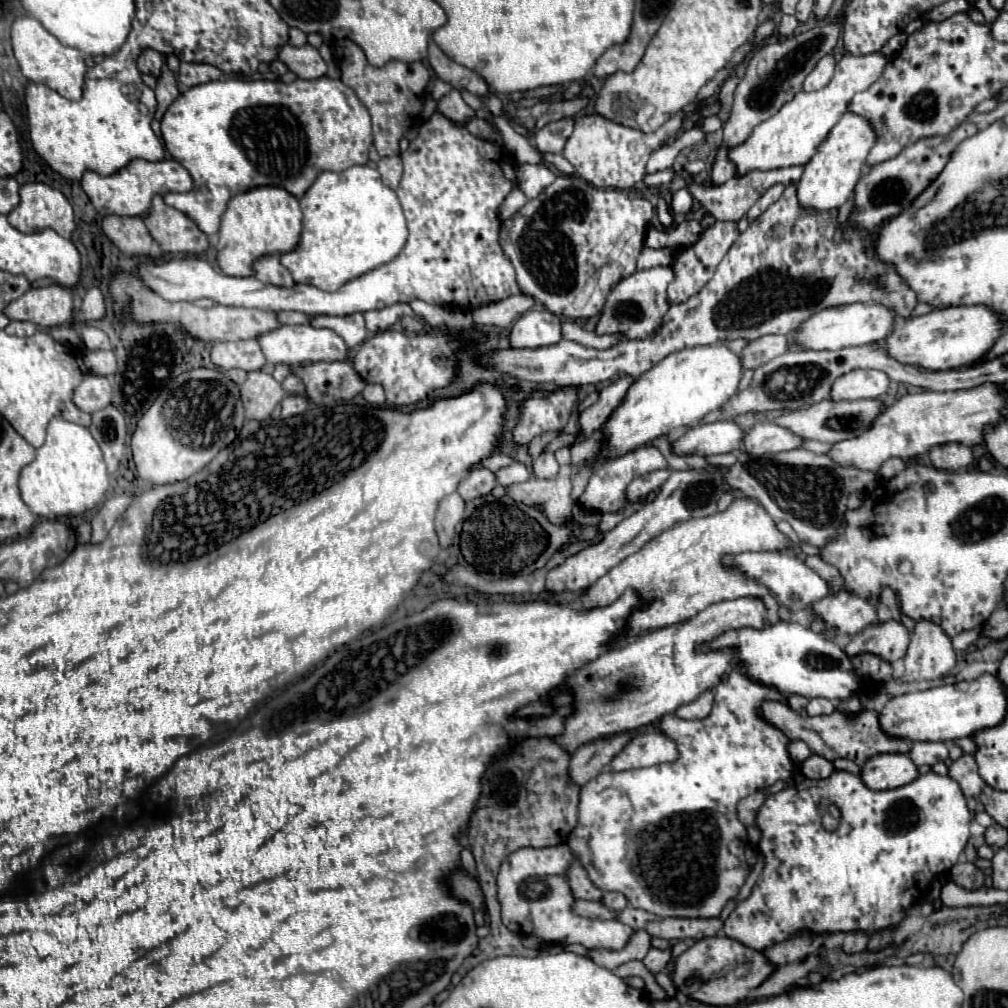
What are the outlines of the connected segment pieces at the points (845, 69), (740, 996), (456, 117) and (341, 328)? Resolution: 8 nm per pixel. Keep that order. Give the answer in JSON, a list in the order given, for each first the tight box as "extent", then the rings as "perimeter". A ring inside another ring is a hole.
[{"extent":[729,53,889,173],"perimeter":[[[869,53],[869,55],[845,55],[835,69],[833,79],[819,91],[813,93],[797,93],[793,101],[783,105],[779,113],[761,125],[757,125],[751,137],[735,147],[729,149],[731,161],[737,165],[737,173],[749,173],[751,169],[781,169],[791,165],[805,165],[815,153],[829,131],[837,125],[837,121],[847,113],[847,105],[855,93],[869,89],[883,73],[889,57],[883,53]]]},{"extent":[673,937,775,1007],"perimeter":[[[703,937],[693,947],[689,947],[683,955],[675,959],[675,973],[673,981],[677,991],[685,993],[691,999],[729,1007],[739,1001],[743,1001],[751,989],[759,987],[771,973],[775,971],[773,963],[761,953],[751,947],[745,947],[743,943],[729,939],[729,937]],[[741,963],[743,969],[739,967]]]},{"extent":[439,89,475,123],"perimeter":[[[453,89],[449,95],[445,95],[445,97],[439,101],[439,111],[441,111],[447,119],[451,119],[451,121],[455,121],[455,123],[467,123],[469,119],[475,117],[475,111],[463,101],[463,97],[461,97],[461,93],[459,93],[457,89]]]},{"extent":[311,313,369,347],"perimeter":[[[353,313],[353,315],[345,315],[345,317],[329,317],[329,315],[319,315],[313,317],[311,321],[313,327],[329,327],[333,329],[337,335],[341,335],[349,347],[355,347],[359,343],[363,343],[369,333],[365,329],[365,321],[363,321],[363,313]]]}]

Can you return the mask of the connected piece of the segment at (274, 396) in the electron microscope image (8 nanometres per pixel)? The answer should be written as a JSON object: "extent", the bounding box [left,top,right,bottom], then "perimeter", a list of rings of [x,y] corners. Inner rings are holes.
{"extent":[239,371,287,421],"perimeter":[[[251,371],[247,381],[239,389],[241,401],[245,405],[245,417],[255,421],[265,421],[267,417],[271,417],[275,405],[287,395],[281,383],[265,371]]]}

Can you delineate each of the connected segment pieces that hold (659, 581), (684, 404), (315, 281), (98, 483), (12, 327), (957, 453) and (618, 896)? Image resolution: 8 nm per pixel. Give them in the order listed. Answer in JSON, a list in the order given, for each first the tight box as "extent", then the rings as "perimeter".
[{"extent":[581,499,789,635],"perimeter":[[[735,499],[725,511],[717,511],[709,517],[681,521],[667,529],[659,537],[651,539],[635,555],[621,561],[615,569],[593,583],[581,597],[581,603],[591,609],[591,605],[611,605],[625,589],[633,587],[647,601],[653,601],[647,609],[635,611],[629,617],[627,633],[639,635],[649,629],[667,627],[691,619],[711,603],[719,603],[735,597],[763,597],[769,607],[769,623],[779,621],[779,603],[771,591],[757,579],[743,575],[735,567],[723,565],[725,555],[737,555],[745,551],[785,551],[789,547],[787,535],[777,529],[777,521],[759,505],[755,499]]]},{"extent":[603,343,743,457],"perimeter":[[[723,343],[699,345],[671,353],[631,385],[623,405],[619,405],[611,415],[611,421],[603,425],[603,429],[611,433],[611,449],[603,455],[615,457],[615,453],[627,453],[627,449],[647,445],[655,437],[669,435],[679,427],[697,425],[707,413],[719,409],[737,393],[743,371],[741,357]]]},{"extent":[279,165,407,291],"perimeter":[[[355,165],[341,173],[325,171],[301,197],[303,233],[297,249],[279,259],[297,283],[337,291],[343,283],[389,263],[407,241],[407,223],[393,189],[383,185],[377,169]]]},{"extent":[19,417,109,519],"perimeter":[[[61,417],[49,423],[47,439],[43,447],[37,449],[37,457],[27,465],[19,477],[19,489],[25,505],[45,519],[73,517],[97,507],[109,487],[107,465],[97,441],[91,437],[89,429]]]},{"extent":[5,321,37,337],"perimeter":[[[9,321],[9,325],[5,327],[5,331],[7,331],[9,335],[29,337],[29,335],[33,335],[33,333],[37,331],[37,327],[31,325],[31,323],[23,323],[23,321]]]},{"extent":[929,443,973,471],"perimeter":[[[945,443],[945,445],[931,447],[929,459],[935,469],[957,471],[957,469],[965,469],[973,463],[973,453],[971,453],[971,447],[967,447],[967,445]]]},{"extent":[603,893,627,911],"perimeter":[[[605,893],[603,895],[603,903],[609,907],[609,909],[615,909],[615,911],[623,911],[627,907],[627,897],[623,893]]]}]

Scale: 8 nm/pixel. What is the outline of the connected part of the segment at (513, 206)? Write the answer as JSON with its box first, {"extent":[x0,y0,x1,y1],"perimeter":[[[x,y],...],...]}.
{"extent":[499,187,527,221],"perimeter":[[[515,187],[515,189],[505,197],[503,205],[499,207],[499,215],[501,215],[501,219],[505,221],[507,217],[513,217],[525,203],[527,203],[525,193],[523,193],[519,187]]]}

